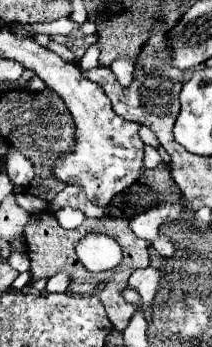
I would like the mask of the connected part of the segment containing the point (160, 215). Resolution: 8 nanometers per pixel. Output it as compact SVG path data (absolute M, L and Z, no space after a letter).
M164 205L164 207L156 207L156 209L150 209L142 215L136 215L132 217L130 221L130 227L134 229L134 233L138 237L146 237L146 239L154 239L154 233L156 233L156 225L160 225L162 221L168 221L168 219L178 219L182 213L180 207L176 205Z

